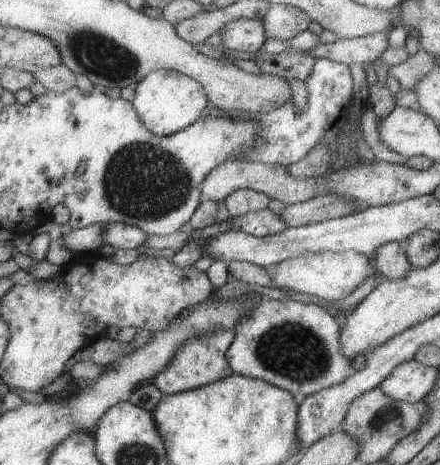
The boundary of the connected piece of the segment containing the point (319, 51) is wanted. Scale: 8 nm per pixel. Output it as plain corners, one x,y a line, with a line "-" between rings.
381,31
366,37
339,39
326,45
319,43
313,49
301,53
309,53
315,59
326,58
347,66
353,63
365,66
367,63
374,64
389,47
389,33

